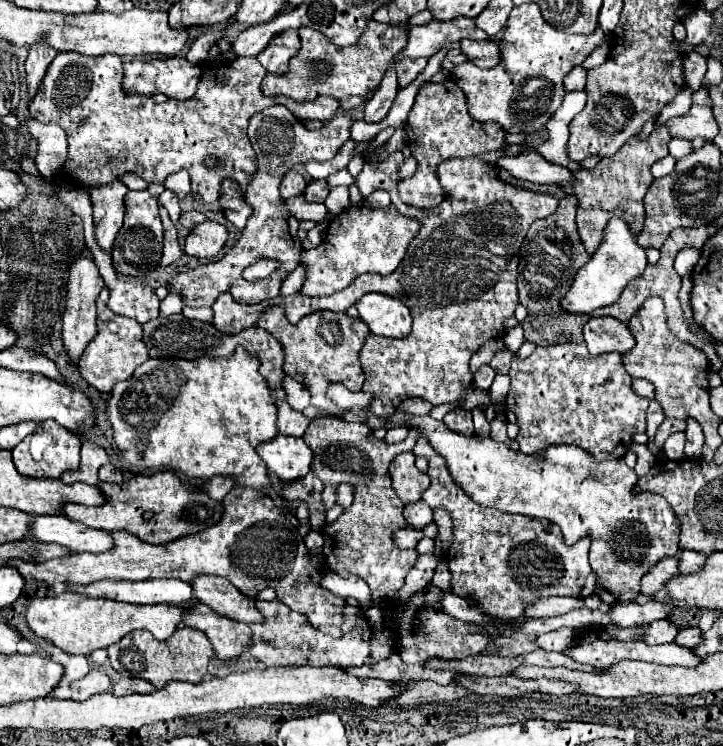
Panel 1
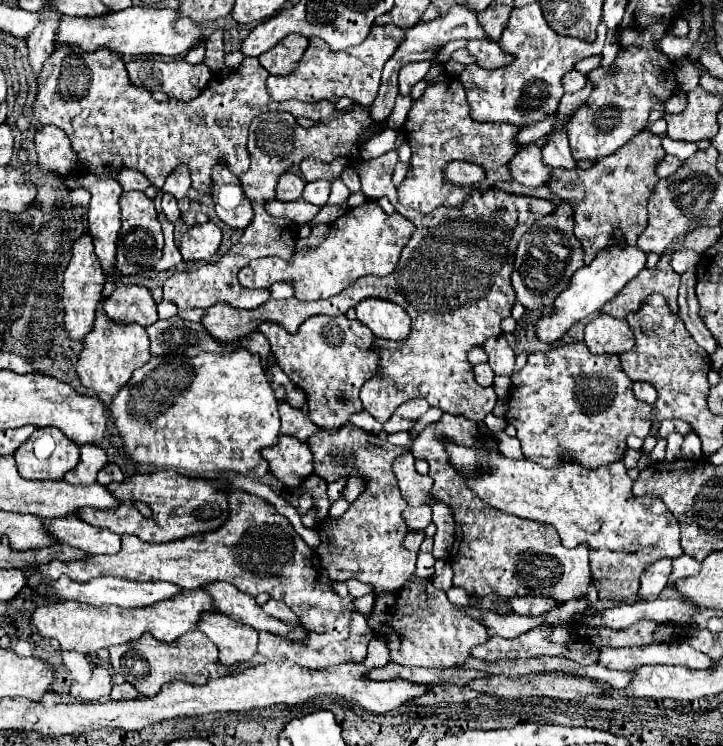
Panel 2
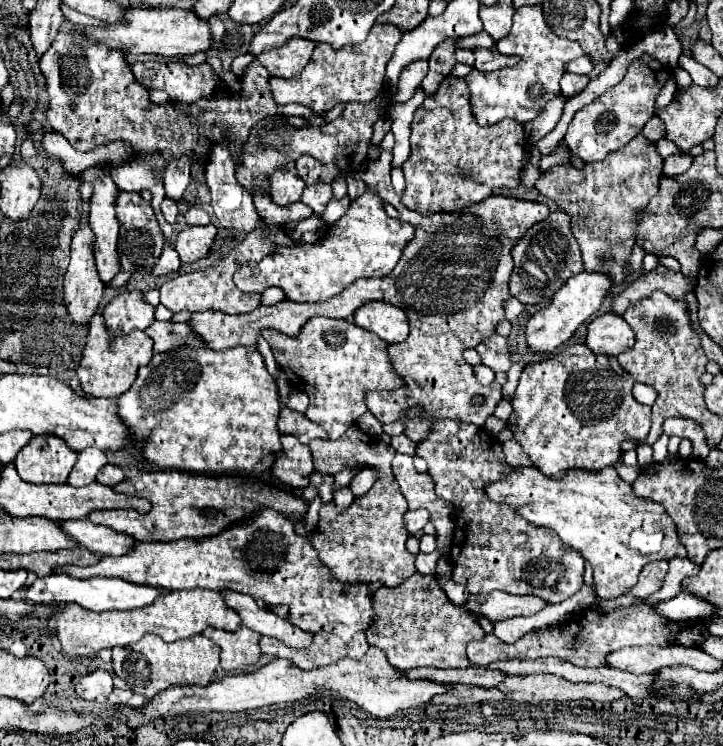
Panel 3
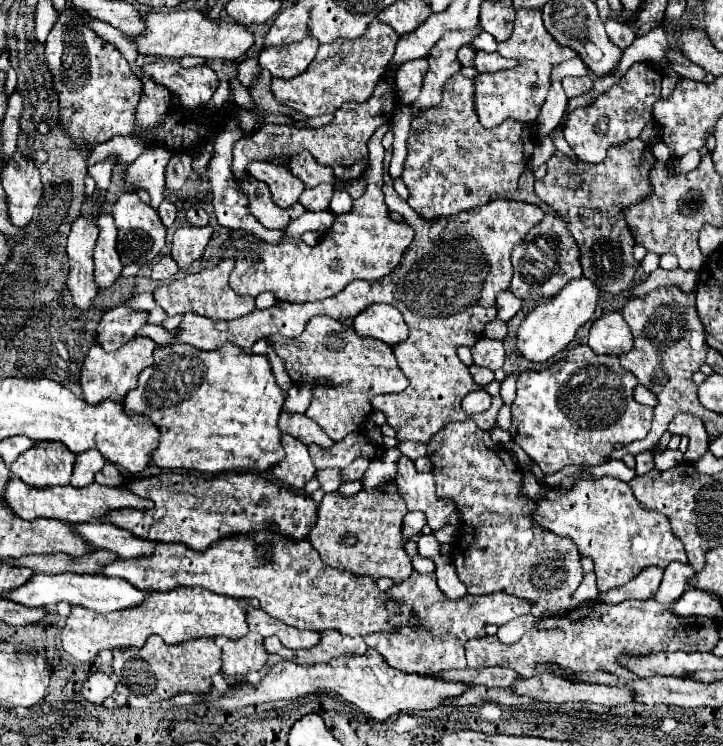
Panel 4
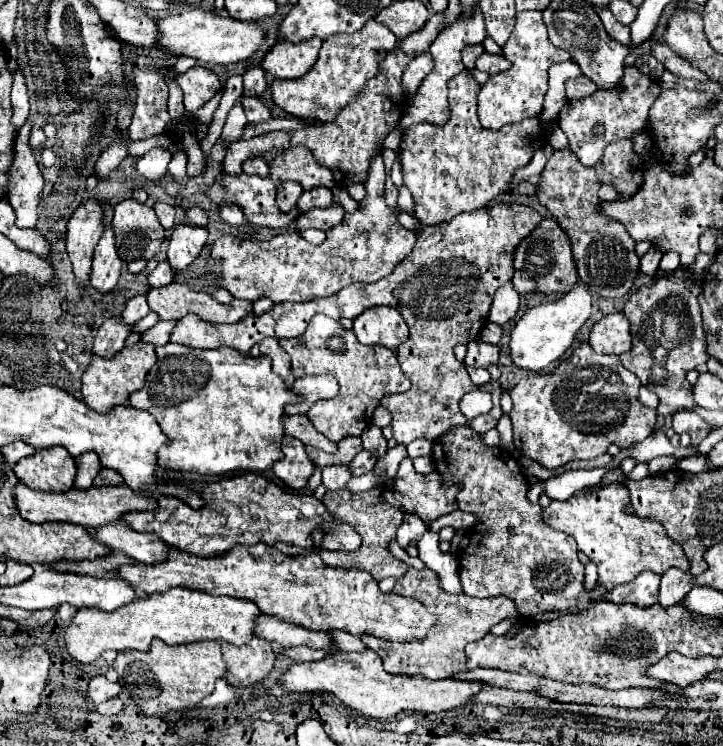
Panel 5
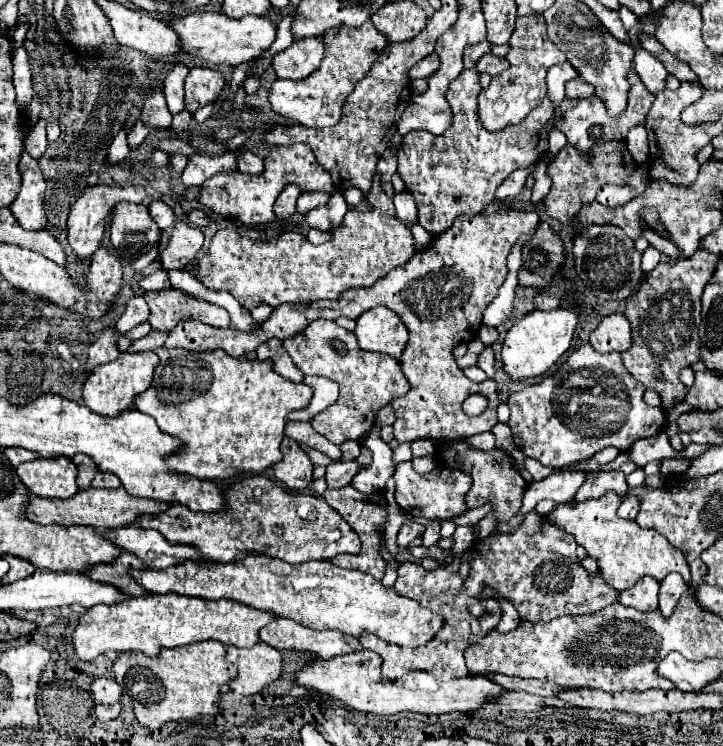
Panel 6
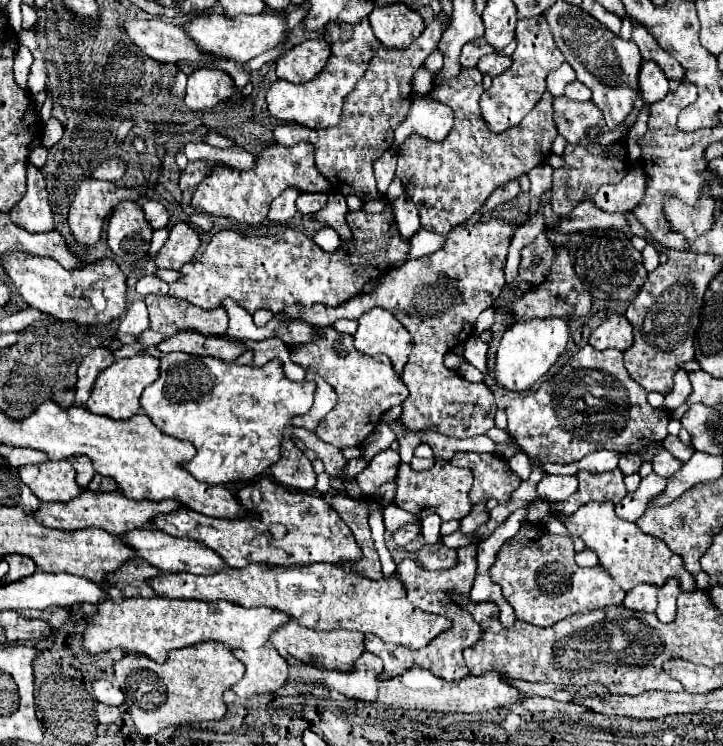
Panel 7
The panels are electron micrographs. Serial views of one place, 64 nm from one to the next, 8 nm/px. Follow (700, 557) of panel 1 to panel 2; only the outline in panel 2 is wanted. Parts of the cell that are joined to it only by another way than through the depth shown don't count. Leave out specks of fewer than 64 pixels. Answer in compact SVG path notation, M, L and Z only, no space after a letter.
M682 554L678 558L672 560L672 576L670 576L670 588L674 588L674 582L680 578L688 578L688 576L696 576L700 572L700 562L688 554Z

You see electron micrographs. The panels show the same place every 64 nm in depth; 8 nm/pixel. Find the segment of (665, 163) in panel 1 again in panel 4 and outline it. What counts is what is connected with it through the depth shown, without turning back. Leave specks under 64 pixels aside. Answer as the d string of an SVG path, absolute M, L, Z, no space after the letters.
M692 150L692 152L688 152L688 154L682 156L682 158L670 160L670 162L668 162L668 170L670 170L670 174L672 174L672 172L674 172L674 174L686 174L686 172L694 170L694 168L698 166L698 162L700 162L700 154L698 154L696 150Z

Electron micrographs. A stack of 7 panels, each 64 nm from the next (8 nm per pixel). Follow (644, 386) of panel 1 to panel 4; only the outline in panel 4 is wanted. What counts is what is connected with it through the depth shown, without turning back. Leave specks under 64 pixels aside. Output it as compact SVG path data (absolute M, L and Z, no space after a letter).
M638 384L638 386L634 388L634 400L636 400L638 404L644 404L644 406L656 406L656 394L654 394L652 390L644 388L642 384Z

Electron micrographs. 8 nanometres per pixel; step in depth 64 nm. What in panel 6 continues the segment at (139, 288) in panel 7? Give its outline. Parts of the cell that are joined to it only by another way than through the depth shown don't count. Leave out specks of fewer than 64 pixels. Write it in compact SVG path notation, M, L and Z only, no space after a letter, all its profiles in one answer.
M158 268L154 274L148 274L142 278L140 282L142 290L162 290L162 288L170 288L170 278L168 278L168 270L166 268Z

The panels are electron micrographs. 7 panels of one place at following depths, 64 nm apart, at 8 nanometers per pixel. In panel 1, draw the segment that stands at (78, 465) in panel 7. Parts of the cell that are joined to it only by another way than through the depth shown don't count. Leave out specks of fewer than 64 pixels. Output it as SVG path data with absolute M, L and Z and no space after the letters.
M84 440L84 448L82 448L82 460L80 460L80 468L78 470L66 470L62 474L62 480L66 484L74 484L74 482L84 482L84 484L98 484L98 470L100 466L104 466L106 462L110 462L106 450L102 446L98 446L92 440Z

